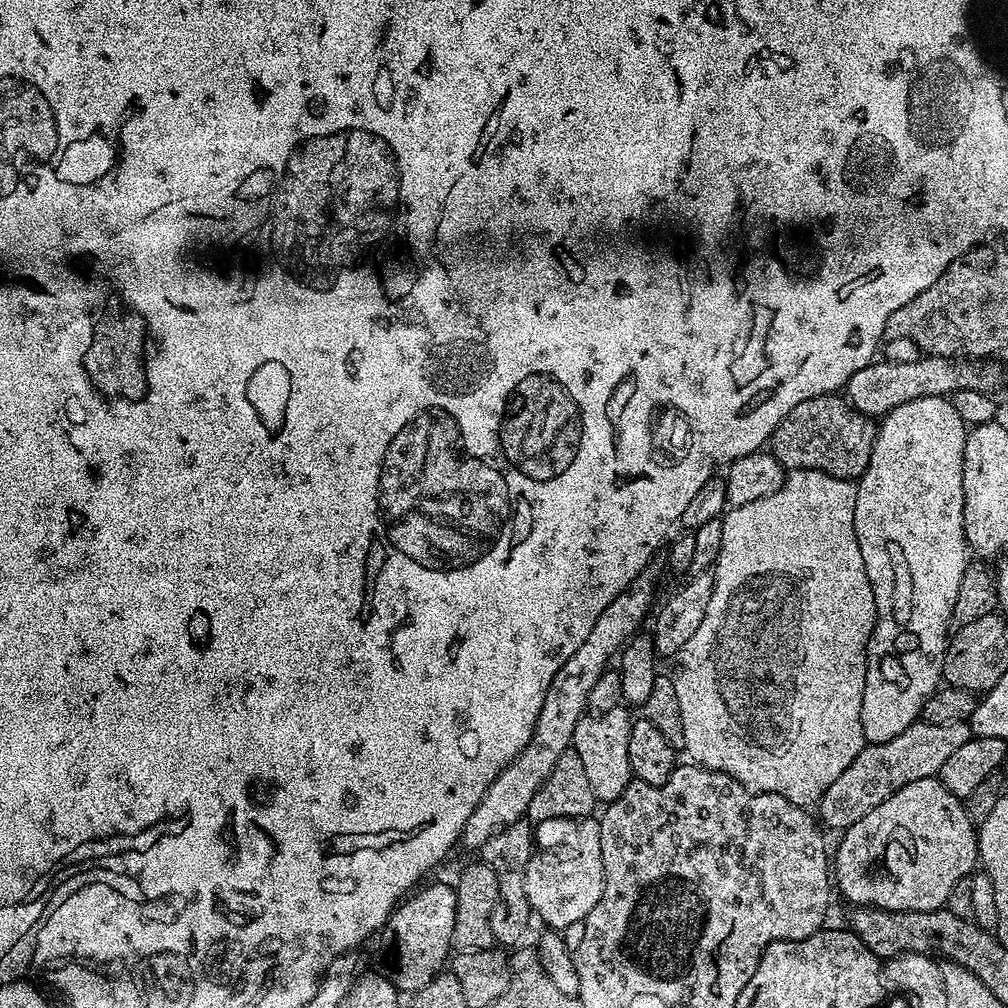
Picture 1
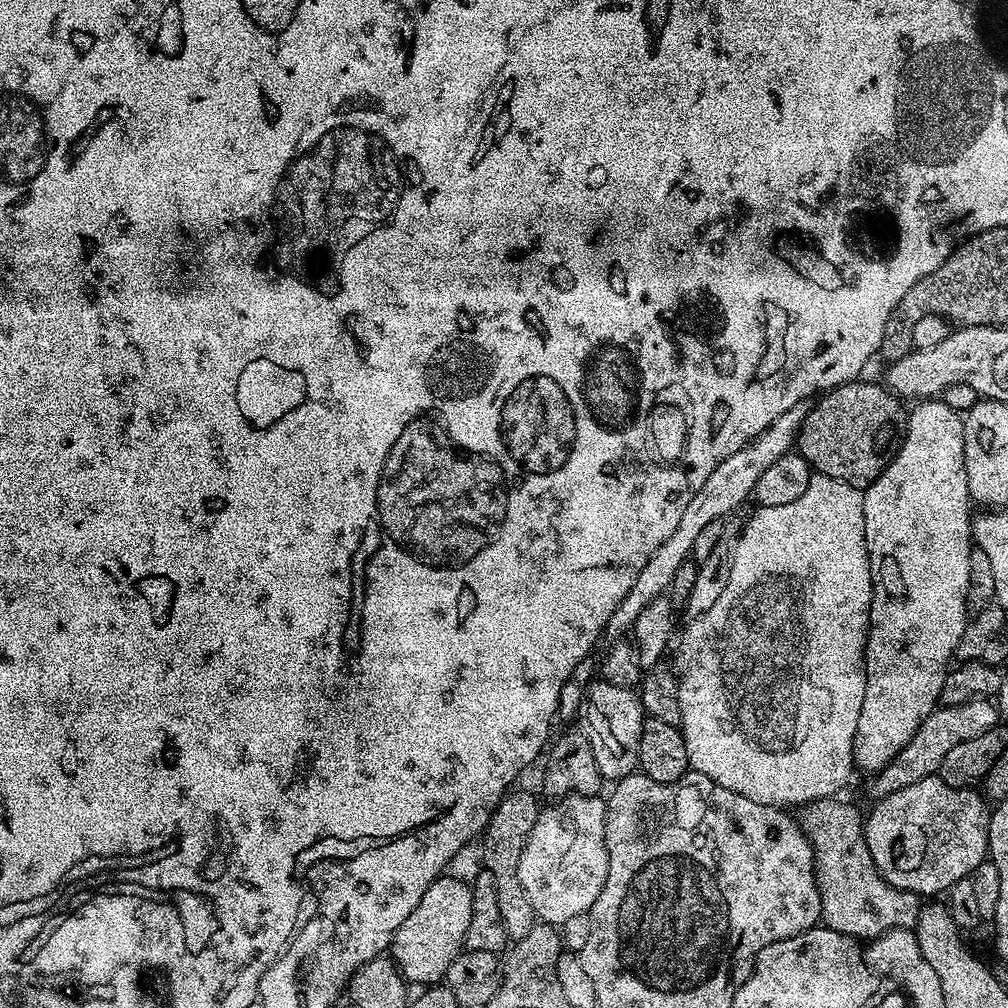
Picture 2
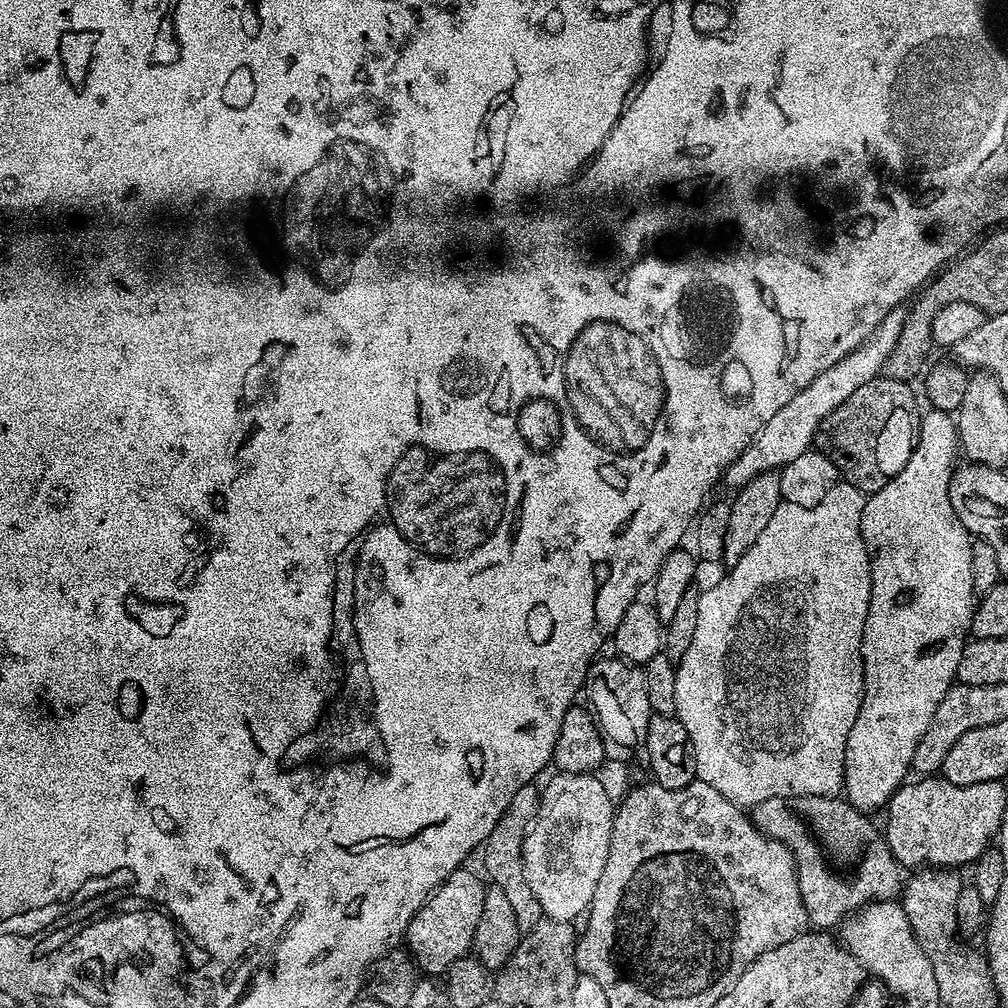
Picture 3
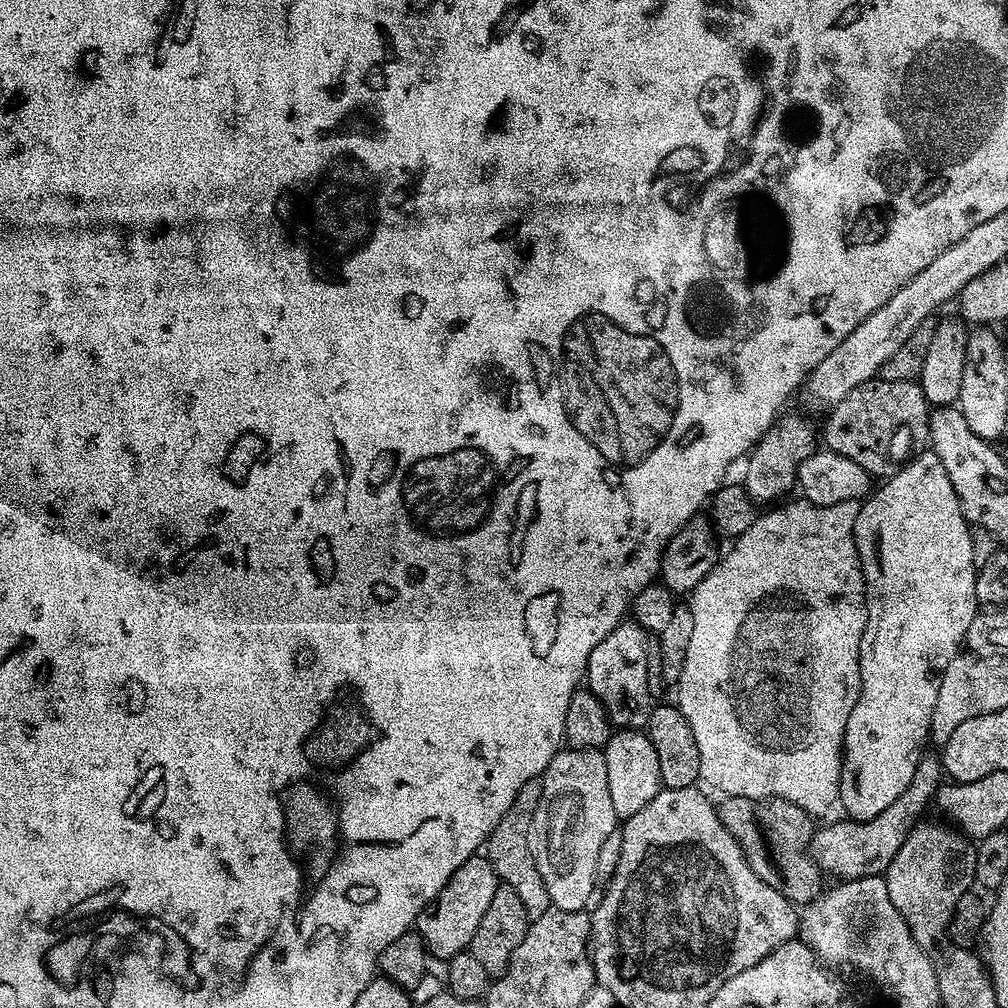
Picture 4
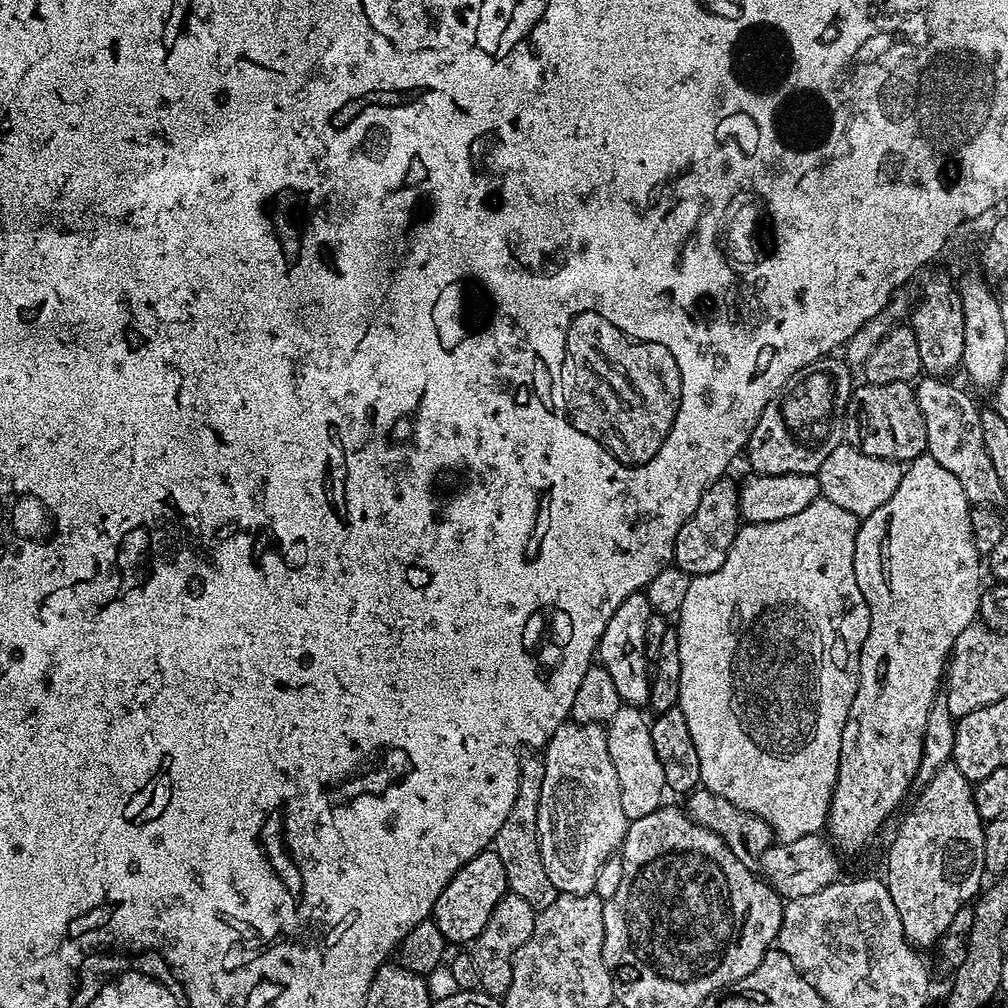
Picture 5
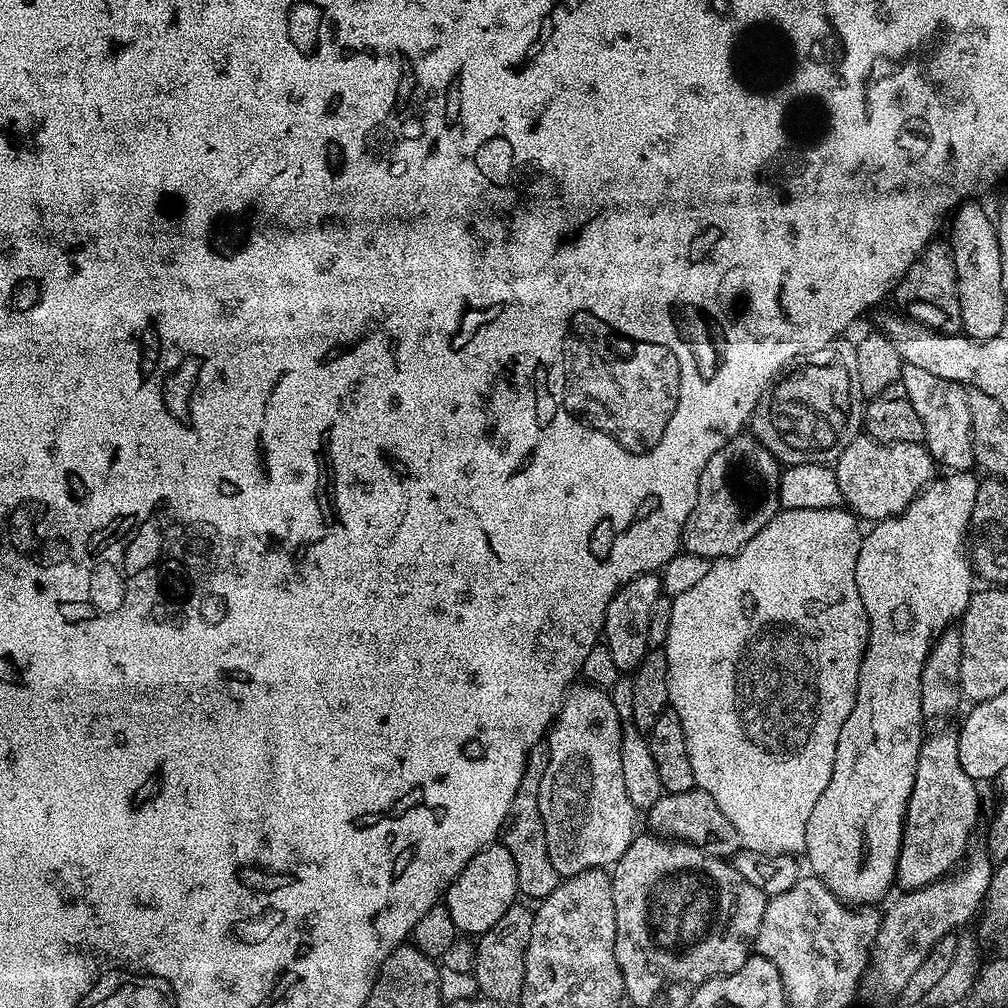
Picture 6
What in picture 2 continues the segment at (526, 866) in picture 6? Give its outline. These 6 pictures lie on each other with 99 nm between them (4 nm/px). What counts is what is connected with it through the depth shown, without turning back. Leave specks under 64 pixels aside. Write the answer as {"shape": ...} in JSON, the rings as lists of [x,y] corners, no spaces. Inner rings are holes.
{"shape":[[[509,791],[508,795],[500,799],[499,806],[492,809],[492,816],[482,833],[483,867],[490,874],[494,874],[494,887],[498,889],[498,910],[502,914],[502,926],[509,941],[512,942],[526,938],[526,934],[530,934],[530,930],[538,923],[536,912],[530,906],[530,898],[526,898],[522,882],[518,878],[518,862],[522,858],[526,838],[530,830],[534,830],[534,822],[538,822],[542,811],[542,804],[539,804],[530,793],[516,791]]]}

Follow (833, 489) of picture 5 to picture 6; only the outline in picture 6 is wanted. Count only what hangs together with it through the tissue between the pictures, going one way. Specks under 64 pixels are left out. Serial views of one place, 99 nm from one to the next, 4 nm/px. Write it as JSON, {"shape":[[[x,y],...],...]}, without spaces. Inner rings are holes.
{"shape":[[[861,434],[842,450],[834,462],[834,471],[843,503],[857,517],[879,522],[900,515],[908,503],[932,483],[938,468],[923,443],[879,444]],[[856,452],[860,453],[856,456]]]}

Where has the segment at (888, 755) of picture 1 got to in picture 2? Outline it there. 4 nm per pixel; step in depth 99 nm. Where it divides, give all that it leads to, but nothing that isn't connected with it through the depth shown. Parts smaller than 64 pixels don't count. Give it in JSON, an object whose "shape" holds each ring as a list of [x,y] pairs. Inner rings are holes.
{"shape":[[[977,698],[962,702],[958,706],[945,708],[937,706],[930,715],[921,722],[914,738],[902,746],[902,750],[892,759],[882,771],[871,777],[872,785],[868,792],[873,801],[883,800],[885,796],[894,794],[894,790],[902,790],[905,786],[914,786],[914,782],[922,782],[922,778],[935,776],[942,766],[942,758],[966,742],[966,738],[978,738],[978,734],[986,734],[986,730],[997,727],[998,713],[991,699]]]}

